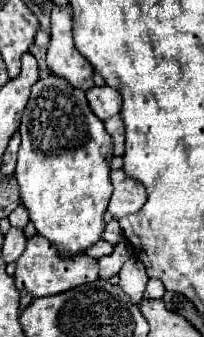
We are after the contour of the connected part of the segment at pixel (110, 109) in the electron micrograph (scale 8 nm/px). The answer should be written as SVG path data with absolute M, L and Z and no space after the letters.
M94 86L86 92L86 96L88 96L88 104L92 112L100 120L106 120L122 110L122 96L110 86Z

